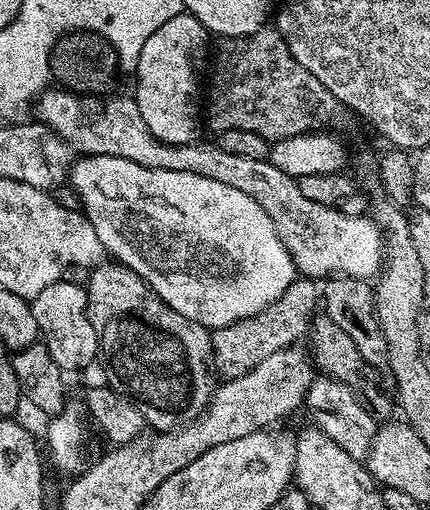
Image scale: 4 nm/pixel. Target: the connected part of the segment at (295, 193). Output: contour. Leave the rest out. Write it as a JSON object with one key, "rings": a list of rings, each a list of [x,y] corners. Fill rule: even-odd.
{"rings":[[[49,87],[34,102],[35,120],[54,131],[66,144],[72,146],[77,154],[93,157],[94,155],[114,155],[118,159],[130,159],[134,163],[142,163],[142,167],[165,169],[166,171],[190,171],[194,175],[202,175],[206,179],[215,179],[218,183],[226,183],[226,187],[238,187],[245,195],[250,195],[266,215],[274,223],[274,231],[278,231],[278,239],[292,256],[297,270],[308,279],[324,279],[329,275],[341,277],[362,277],[372,279],[382,268],[382,234],[371,216],[346,215],[342,211],[334,211],[330,207],[322,207],[322,203],[313,203],[302,195],[302,187],[297,178],[286,175],[286,171],[278,171],[266,159],[246,159],[246,155],[229,155],[222,151],[219,143],[207,145],[204,139],[197,139],[185,145],[167,145],[154,135],[150,135],[150,127],[146,127],[146,119],[142,119],[142,111],[138,111],[135,96],[128,97],[96,97],[100,95],[81,95],[64,87]]]}

